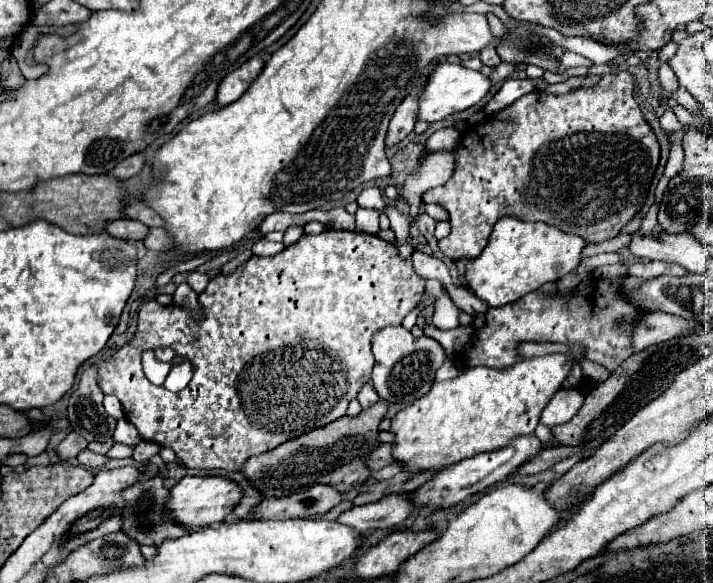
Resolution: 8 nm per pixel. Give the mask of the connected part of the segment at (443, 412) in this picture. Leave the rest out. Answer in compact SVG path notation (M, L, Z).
M568 345L568 353L552 353L532 359L520 359L506 369L490 369L482 365L470 367L450 381L434 383L424 397L420 397L406 409L398 411L396 417L392 419L390 431L396 433L394 459L402 461L408 467L408 471L440 469L484 451L502 449L510 439L534 433L542 409L550 401L550 397L562 387L562 381L568 377L574 363L580 363L582 359L584 359L584 347Z

